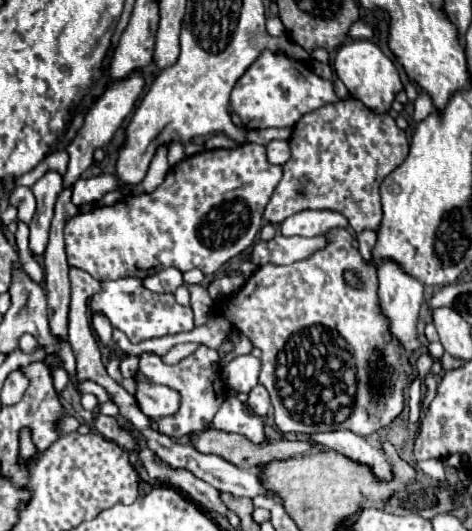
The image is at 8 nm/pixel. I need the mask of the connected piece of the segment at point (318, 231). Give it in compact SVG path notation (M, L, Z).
M299 212L281 224L281 234L321 236L333 228L347 228L347 220L337 212Z

